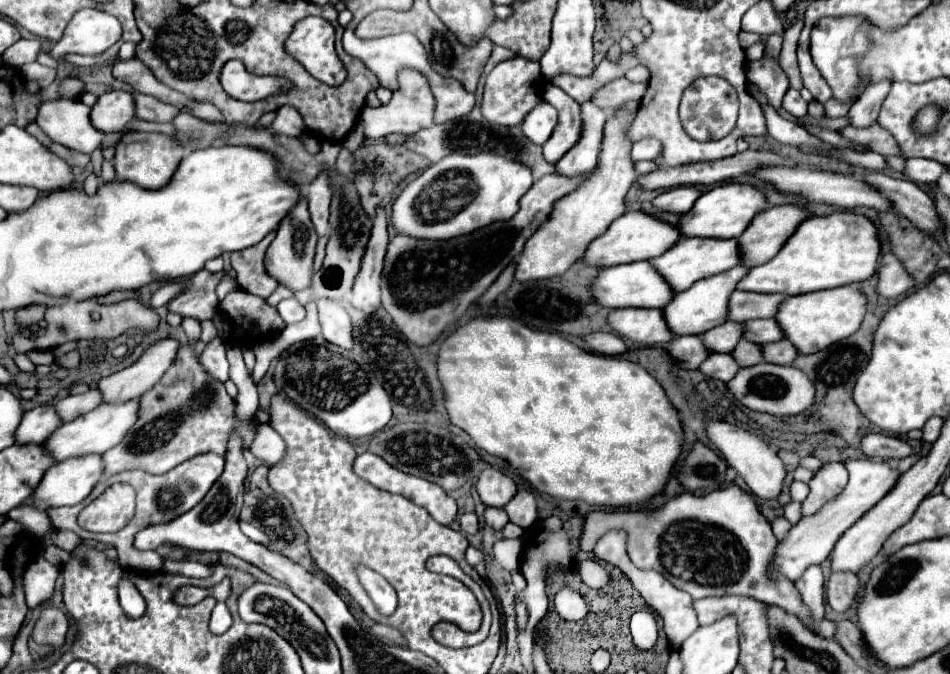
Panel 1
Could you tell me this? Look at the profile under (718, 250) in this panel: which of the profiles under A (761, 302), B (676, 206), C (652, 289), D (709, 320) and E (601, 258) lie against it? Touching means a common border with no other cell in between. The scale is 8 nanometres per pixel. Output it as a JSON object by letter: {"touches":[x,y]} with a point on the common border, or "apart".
{"A":"apart","B":"apart","C":{"touches":[662,276]},"D":{"touches":[707,277]},"E":{"touches":[666,250]}}

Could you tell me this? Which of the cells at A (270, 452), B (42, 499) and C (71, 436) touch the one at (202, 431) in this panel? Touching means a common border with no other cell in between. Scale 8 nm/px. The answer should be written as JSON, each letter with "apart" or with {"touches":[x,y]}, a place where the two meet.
{"A":{"touches":[254,436]},"B":{"touches":[102,465]},"C":{"touches":[128,430]}}

